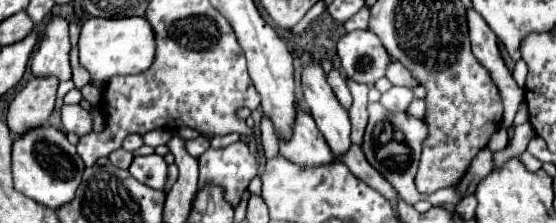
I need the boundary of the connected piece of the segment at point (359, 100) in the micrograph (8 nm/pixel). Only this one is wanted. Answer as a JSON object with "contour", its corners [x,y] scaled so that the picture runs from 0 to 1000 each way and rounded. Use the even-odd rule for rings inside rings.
{"contour":[[[628,359],[628,404],[631,404],[631,422],[635,422],[635,475],[628,484],[631,628],[635,628],[635,646],[646,646],[646,655],[649,655],[649,637],[653,637],[653,592],[656,592],[660,529],[664,529],[664,520],[660,520],[660,413],[664,413],[664,386]]]}

